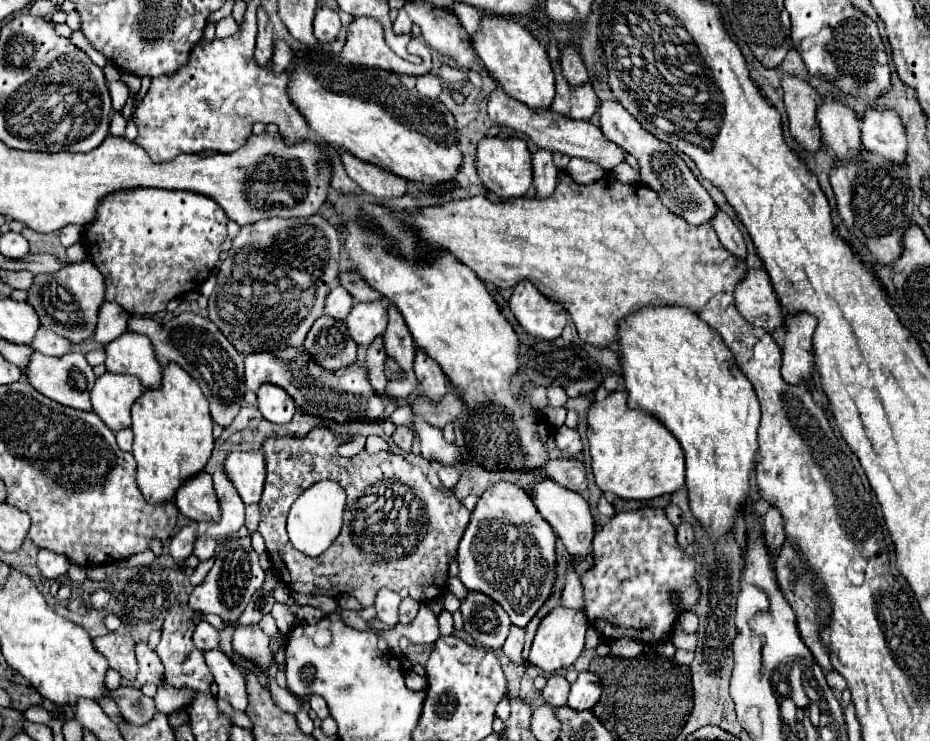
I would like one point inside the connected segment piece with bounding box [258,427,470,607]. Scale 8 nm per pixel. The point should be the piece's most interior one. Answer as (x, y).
(436, 520)

